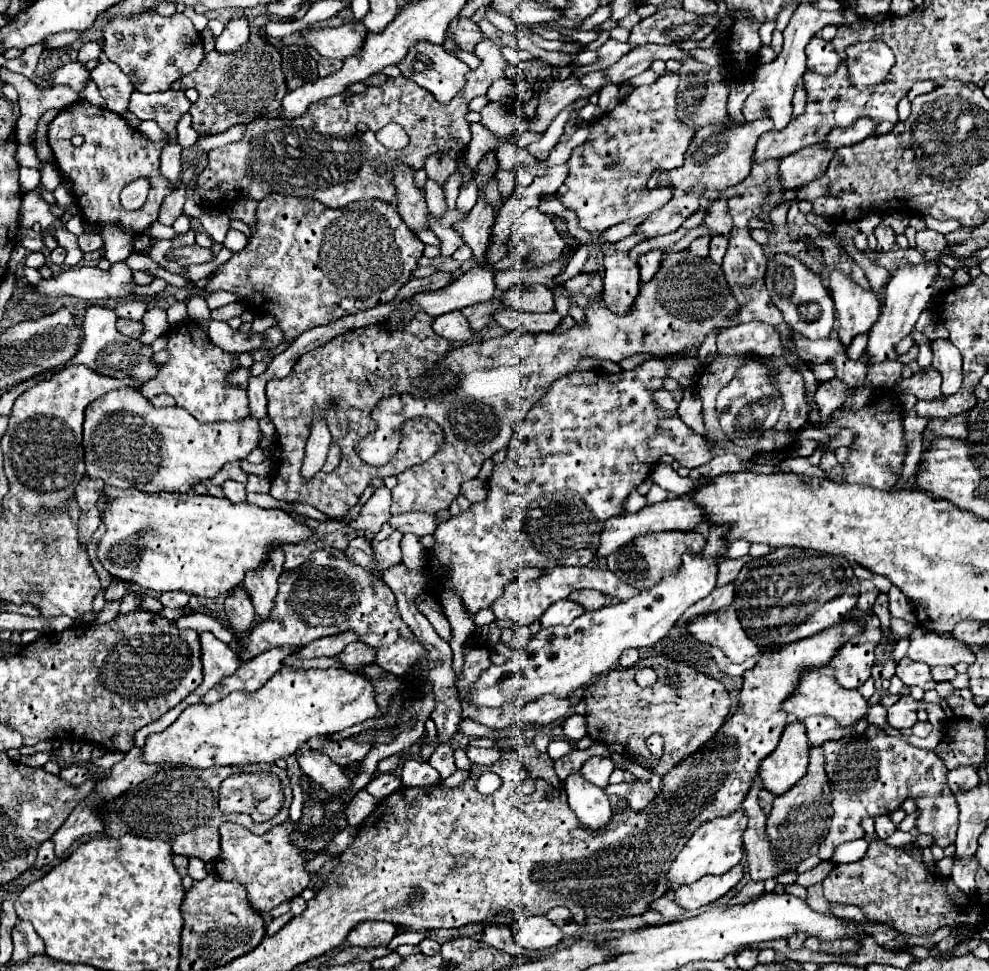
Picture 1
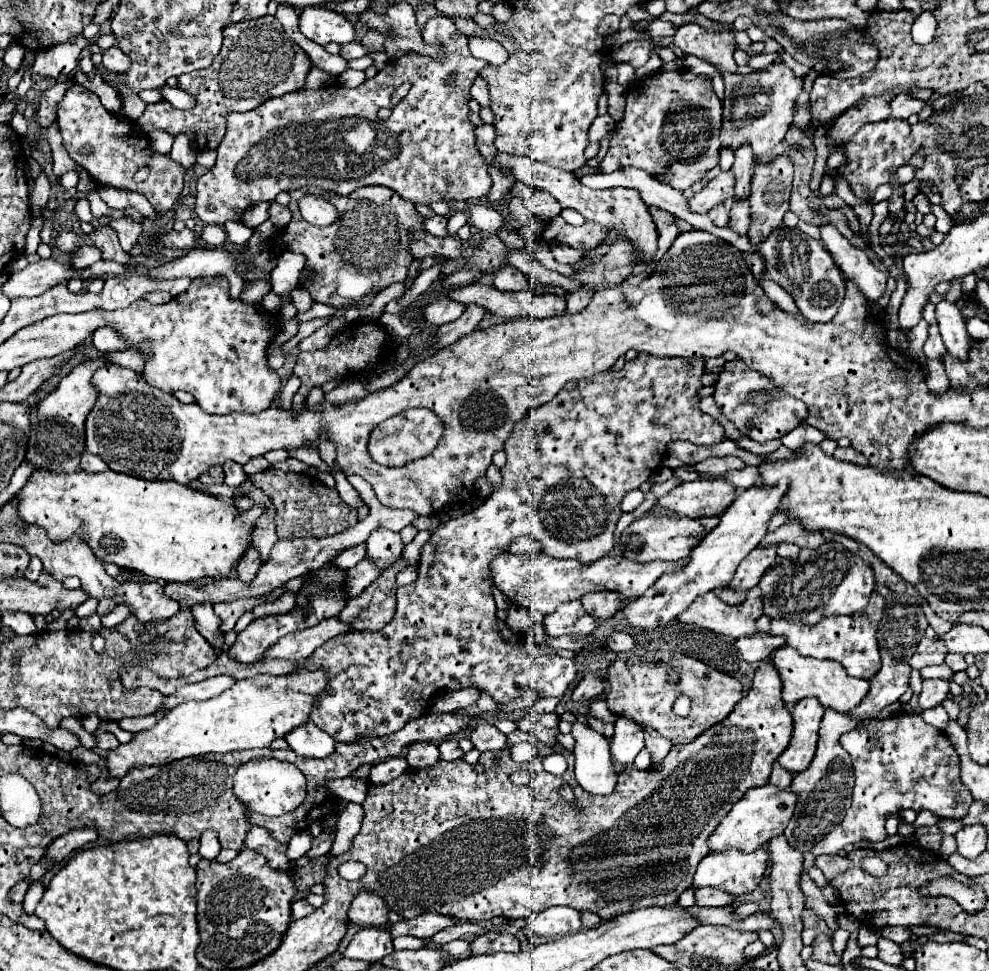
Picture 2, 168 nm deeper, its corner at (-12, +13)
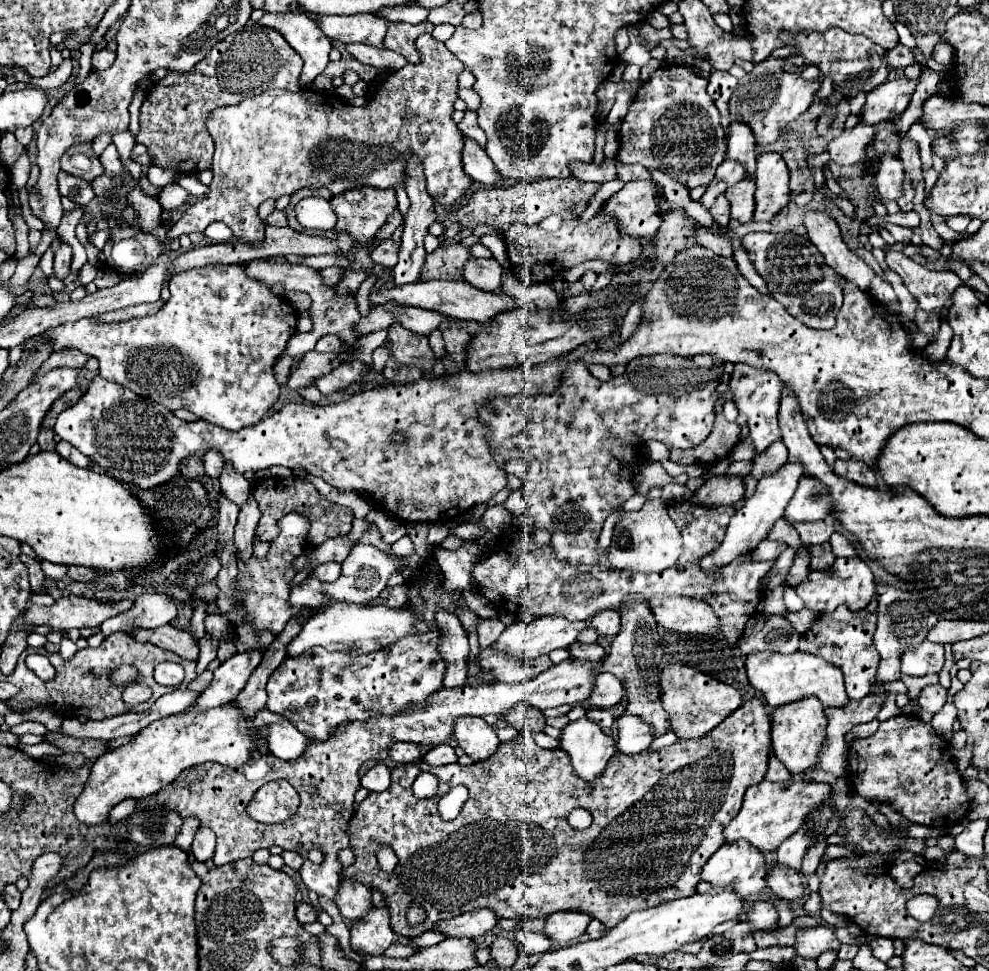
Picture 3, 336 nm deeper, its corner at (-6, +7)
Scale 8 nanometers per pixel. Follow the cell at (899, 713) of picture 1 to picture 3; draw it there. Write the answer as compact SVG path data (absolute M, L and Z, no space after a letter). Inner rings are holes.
M938 683L938 685L926 685L926 687L922 689L922 693L920 693L918 703L920 703L920 707L922 707L924 711L938 713L938 711L944 707L946 697L948 697L948 691L946 691L940 683Z

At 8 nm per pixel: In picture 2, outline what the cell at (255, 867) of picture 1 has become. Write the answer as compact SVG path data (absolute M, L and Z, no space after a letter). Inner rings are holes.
M250 825L246 841L244 841L244 849L252 849L260 855L266 857L268 865L272 869L278 871L290 871L292 869L292 861L286 857L286 843L280 843L268 829L258 827L258 825Z

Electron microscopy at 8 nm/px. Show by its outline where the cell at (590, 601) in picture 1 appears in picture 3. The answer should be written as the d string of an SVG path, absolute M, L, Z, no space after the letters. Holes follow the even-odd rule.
M608 609L608 611L600 611L592 621L590 625L600 633L600 635L608 635L608 637L614 637L620 633L622 625L620 625L620 611L616 609Z

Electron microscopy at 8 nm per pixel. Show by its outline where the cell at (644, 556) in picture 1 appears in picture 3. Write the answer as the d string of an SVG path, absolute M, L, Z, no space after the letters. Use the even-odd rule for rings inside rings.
M646 499L640 511L624 513L614 525L612 545L608 547L608 563L612 569L626 571L662 571L672 567L680 555L682 537L660 499Z

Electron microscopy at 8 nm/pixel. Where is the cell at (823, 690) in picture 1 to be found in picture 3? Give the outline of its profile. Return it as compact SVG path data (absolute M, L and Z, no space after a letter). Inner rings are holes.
M754 651L746 655L746 675L748 683L762 693L766 699L766 705L770 707L782 707L782 703L792 703L794 699L802 699L802 695L816 695L824 707L842 707L850 699L844 691L842 671L834 667L834 663L828 663L826 659L820 659L818 655L810 653L772 653L772 651Z

